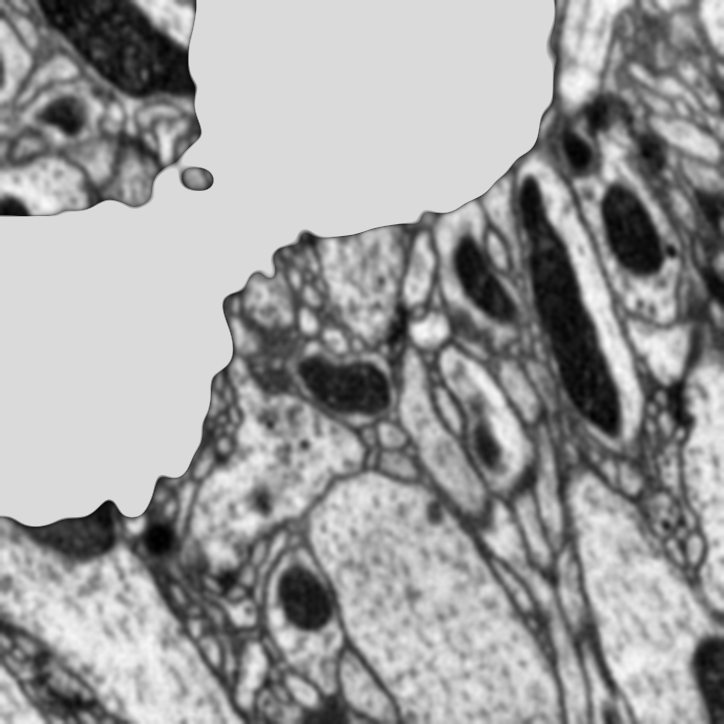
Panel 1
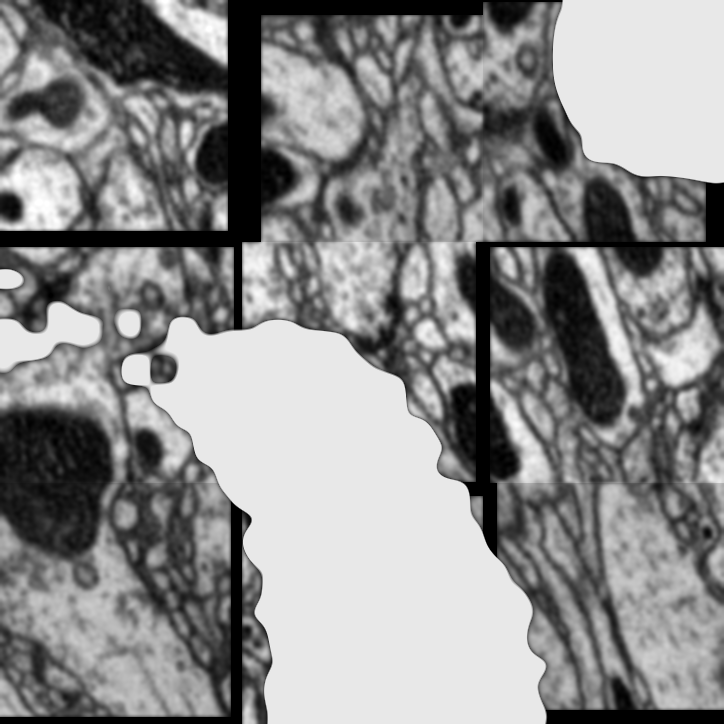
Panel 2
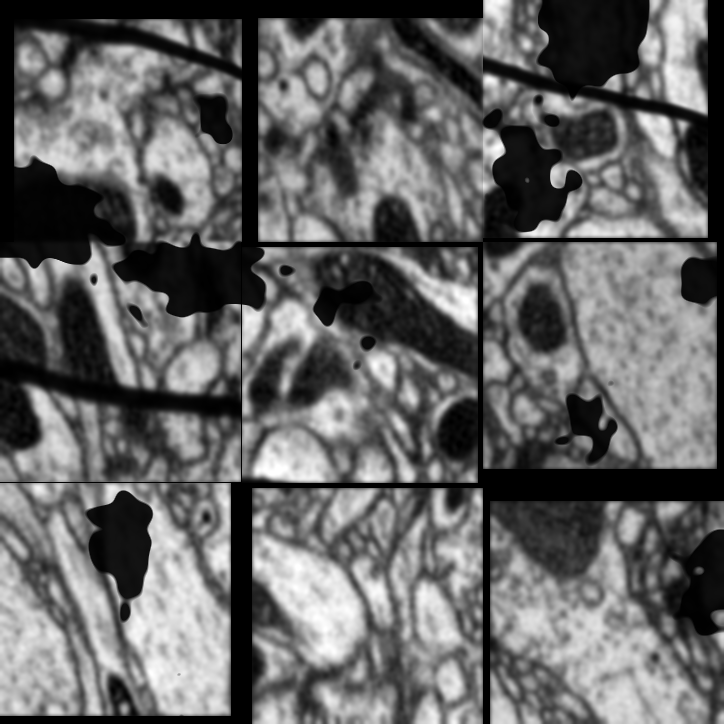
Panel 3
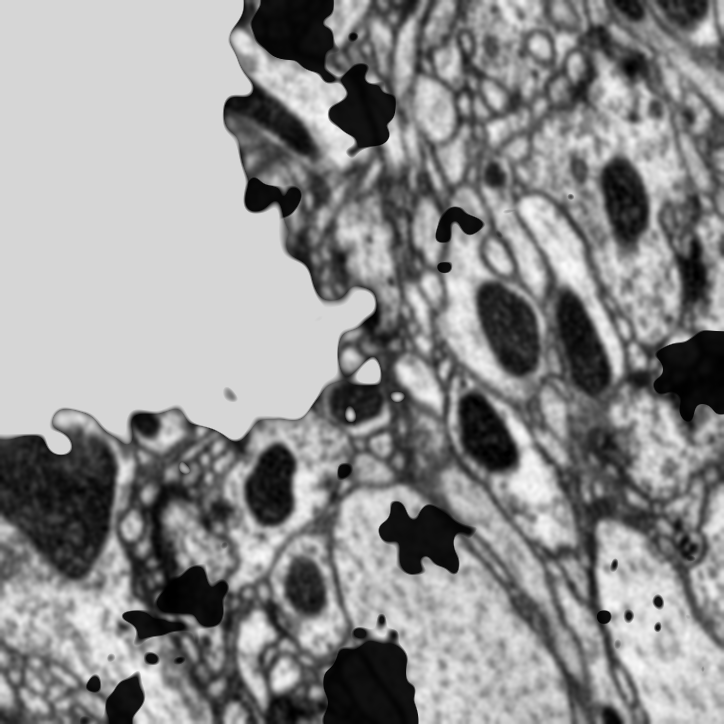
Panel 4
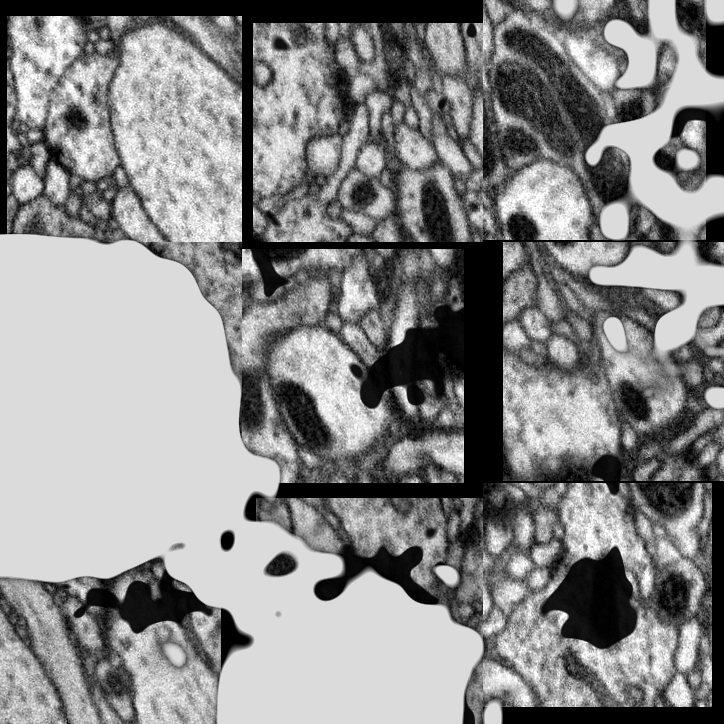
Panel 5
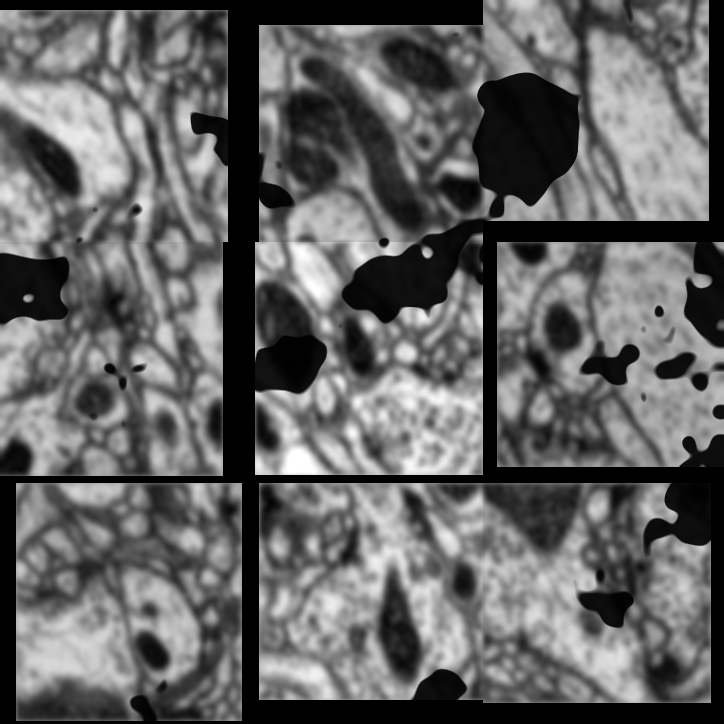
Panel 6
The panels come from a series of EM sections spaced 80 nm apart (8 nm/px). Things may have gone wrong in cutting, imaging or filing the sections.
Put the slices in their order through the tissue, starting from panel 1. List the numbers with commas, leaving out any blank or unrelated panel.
1, 2, 3, 4, 6, 5

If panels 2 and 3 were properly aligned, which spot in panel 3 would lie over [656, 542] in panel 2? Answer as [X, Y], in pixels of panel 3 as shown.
[154, 527]

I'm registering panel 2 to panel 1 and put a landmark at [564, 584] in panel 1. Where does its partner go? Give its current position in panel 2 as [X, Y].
[578, 569]

